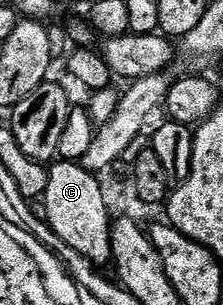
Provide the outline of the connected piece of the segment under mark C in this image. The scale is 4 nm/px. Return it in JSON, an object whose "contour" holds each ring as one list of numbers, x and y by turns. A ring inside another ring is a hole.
{"contour":[[58,161,49,168,48,189,44,196,46,213,44,219,49,223,56,237,76,249,95,265,109,264,110,229,112,216,107,209,102,192,104,183,95,172,83,167,78,161]]}

